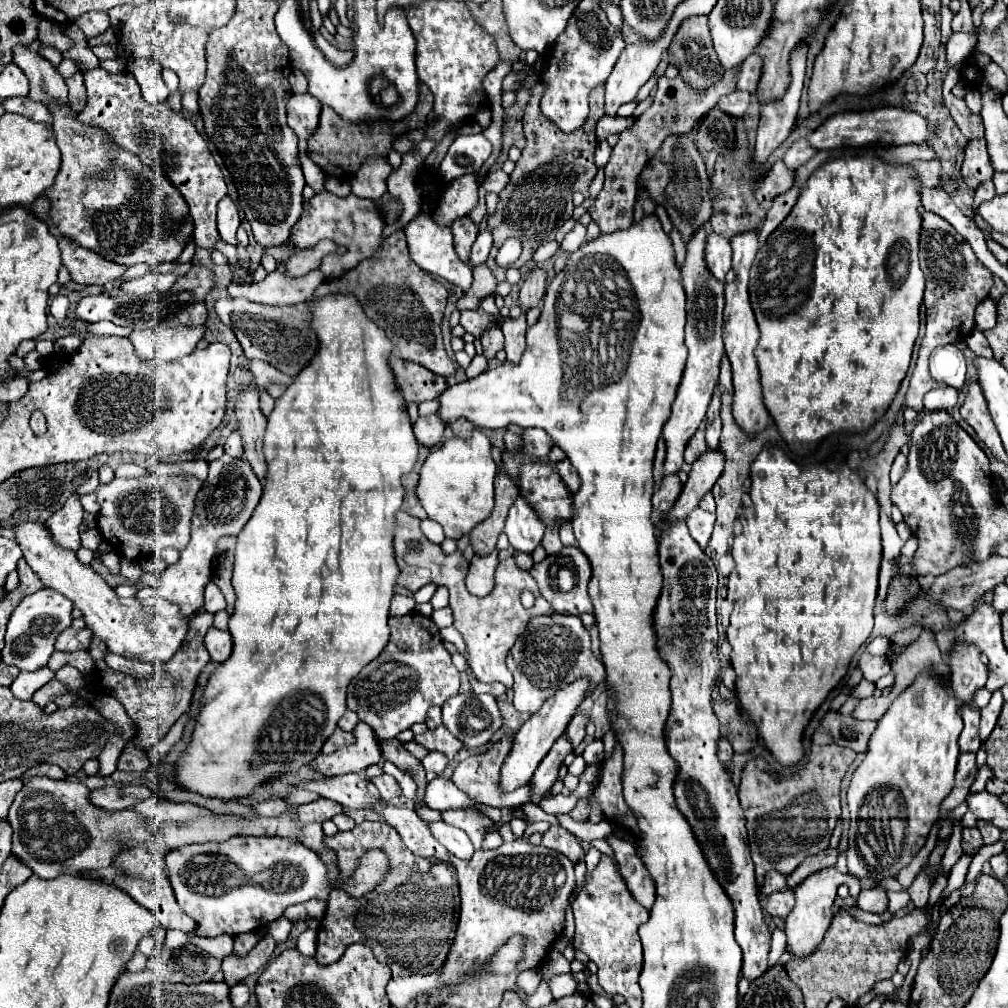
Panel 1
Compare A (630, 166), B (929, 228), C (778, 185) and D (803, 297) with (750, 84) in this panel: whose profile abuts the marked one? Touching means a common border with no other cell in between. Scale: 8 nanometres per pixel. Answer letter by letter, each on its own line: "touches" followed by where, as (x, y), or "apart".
A: touches (736, 78)
B: apart
C: apart
D: apart

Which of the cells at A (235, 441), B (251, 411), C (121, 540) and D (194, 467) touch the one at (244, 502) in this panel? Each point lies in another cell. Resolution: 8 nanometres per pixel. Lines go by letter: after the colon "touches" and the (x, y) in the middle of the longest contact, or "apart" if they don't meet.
A: touches (233, 456)
B: touches (252, 470)
C: touches (195, 499)
D: touches (208, 471)

